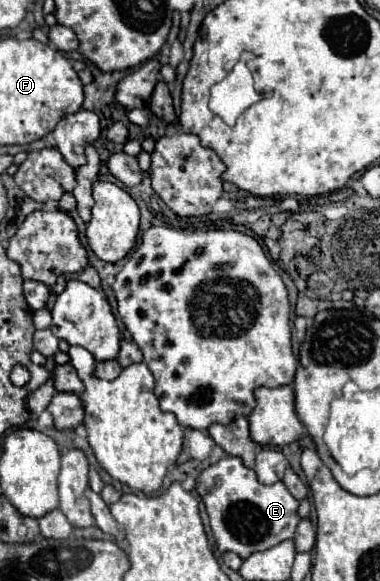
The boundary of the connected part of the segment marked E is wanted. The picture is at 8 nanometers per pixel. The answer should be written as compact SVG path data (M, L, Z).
M224 457L218 463L210 465L196 479L196 491L202 497L210 527L216 539L216 547L226 553L232 551L242 559L248 559L256 551L266 551L286 539L294 537L298 517L298 501L288 493L282 481L274 485L262 485L256 479L256 473L238 457Z

